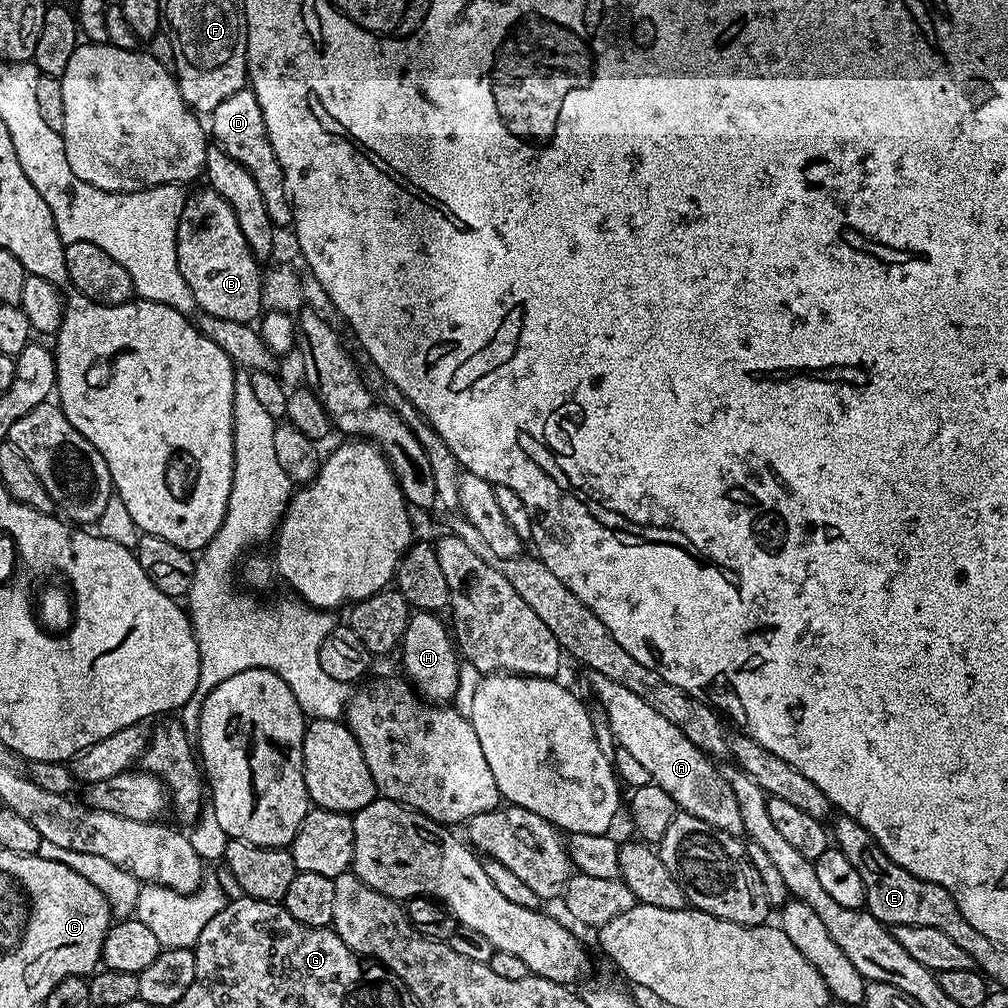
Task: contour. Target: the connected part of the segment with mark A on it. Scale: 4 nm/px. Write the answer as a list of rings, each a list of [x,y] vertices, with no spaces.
[[[592,672],[592,692],[600,699],[599,707],[610,722],[613,736],[621,748],[630,750],[634,759],[650,773],[652,783],[662,786],[670,798],[674,798],[677,809],[688,812],[702,822],[710,822],[719,832],[729,832],[731,836],[740,836],[744,832],[742,810],[727,775],[715,768],[713,759],[682,734],[670,718],[662,718],[650,702],[638,698],[631,690],[626,690],[618,682],[602,674]]]

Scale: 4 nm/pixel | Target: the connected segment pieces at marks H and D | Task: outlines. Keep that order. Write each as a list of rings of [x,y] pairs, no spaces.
[[[413,611],[408,618],[406,626],[406,634],[402,641],[402,652],[404,648],[404,672],[413,688],[420,693],[423,699],[429,702],[448,702],[455,697],[458,690],[458,670],[462,663],[461,657],[458,655],[458,649],[454,643],[453,633],[450,631],[449,625],[440,621],[441,617],[434,612]]]
[[[251,87],[238,90],[238,94],[230,94],[226,102],[221,102],[210,114],[210,136],[213,141],[234,162],[246,166],[250,170],[250,178],[258,185],[262,194],[262,202],[266,202],[266,210],[270,214],[273,225],[277,229],[293,223],[292,199],[288,196],[288,187],[282,166],[274,154],[274,146],[270,146],[270,138],[266,134],[266,122],[262,118],[262,106],[258,106],[258,98],[253,94]]]

